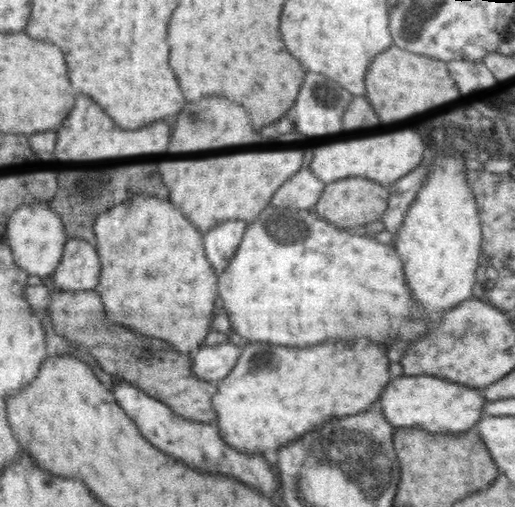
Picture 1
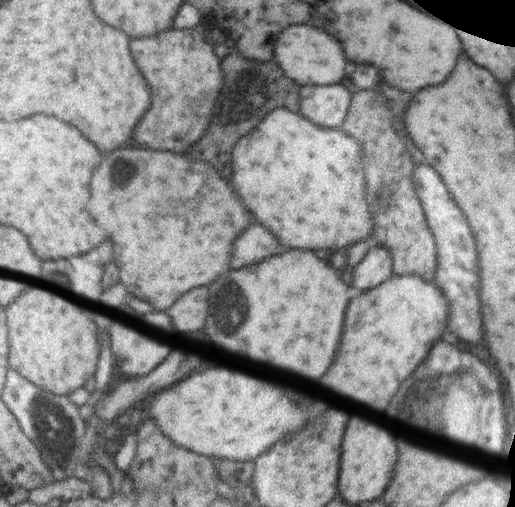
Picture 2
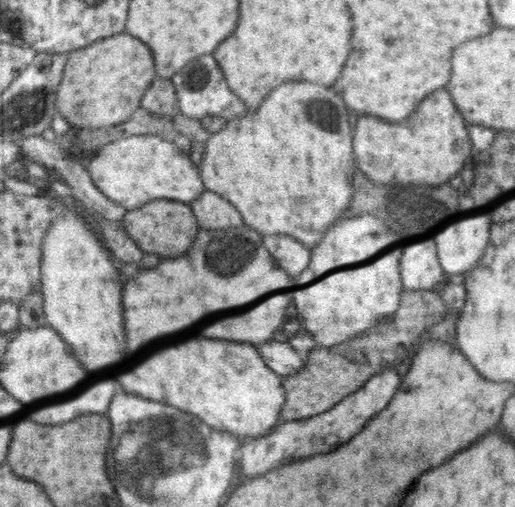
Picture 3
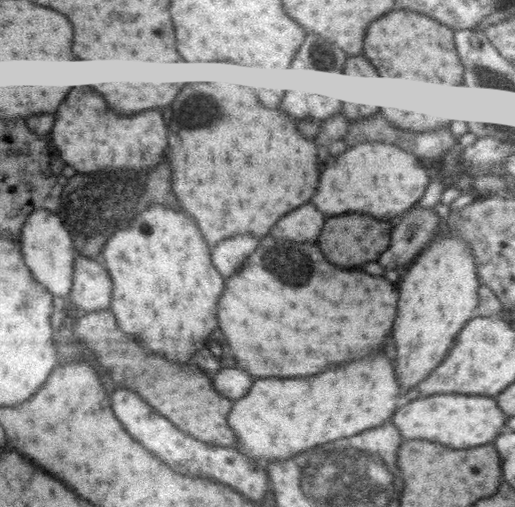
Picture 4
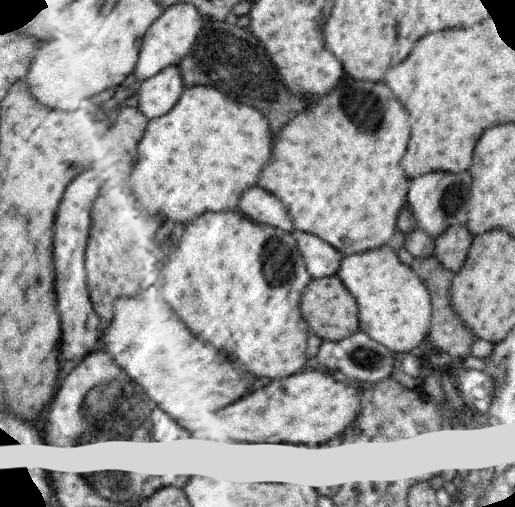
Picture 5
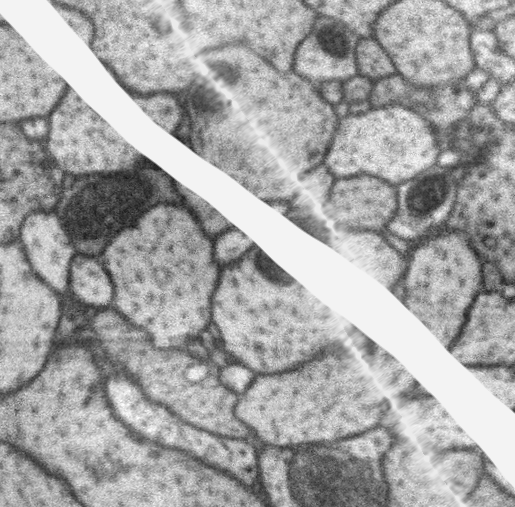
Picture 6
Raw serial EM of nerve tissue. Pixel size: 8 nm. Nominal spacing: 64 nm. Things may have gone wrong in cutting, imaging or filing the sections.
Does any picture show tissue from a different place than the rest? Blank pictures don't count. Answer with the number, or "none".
none

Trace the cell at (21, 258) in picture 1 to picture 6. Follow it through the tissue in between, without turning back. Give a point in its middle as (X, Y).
(47, 244)

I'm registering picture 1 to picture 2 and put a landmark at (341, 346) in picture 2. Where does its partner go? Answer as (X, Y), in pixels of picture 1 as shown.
(295, 347)

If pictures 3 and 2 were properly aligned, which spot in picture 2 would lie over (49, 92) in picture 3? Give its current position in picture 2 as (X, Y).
(41, 397)

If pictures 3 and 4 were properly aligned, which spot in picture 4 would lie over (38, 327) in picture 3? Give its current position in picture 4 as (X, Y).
(484, 316)

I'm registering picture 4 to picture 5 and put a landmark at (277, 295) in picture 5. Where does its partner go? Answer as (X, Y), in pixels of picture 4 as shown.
(315, 283)

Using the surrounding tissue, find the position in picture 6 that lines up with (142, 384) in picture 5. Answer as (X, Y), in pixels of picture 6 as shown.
(308, 442)

